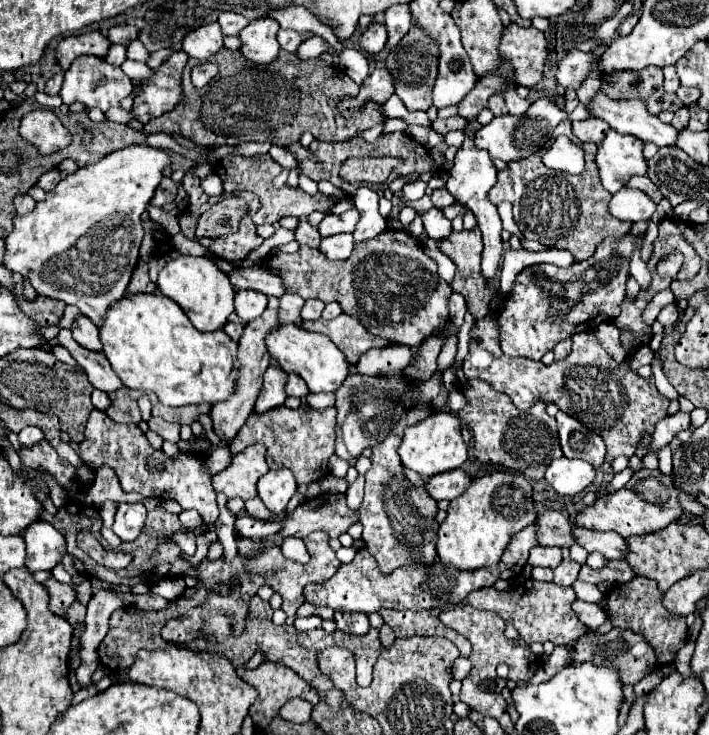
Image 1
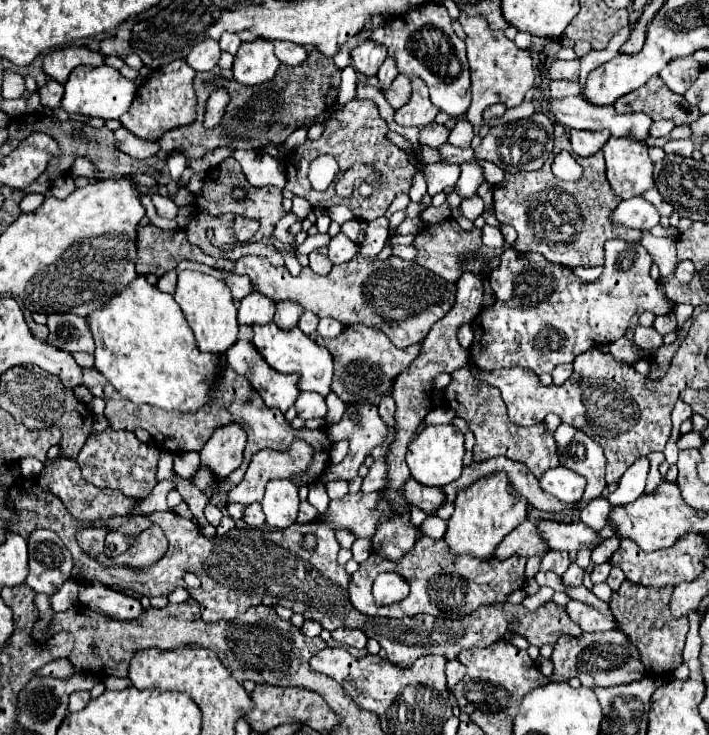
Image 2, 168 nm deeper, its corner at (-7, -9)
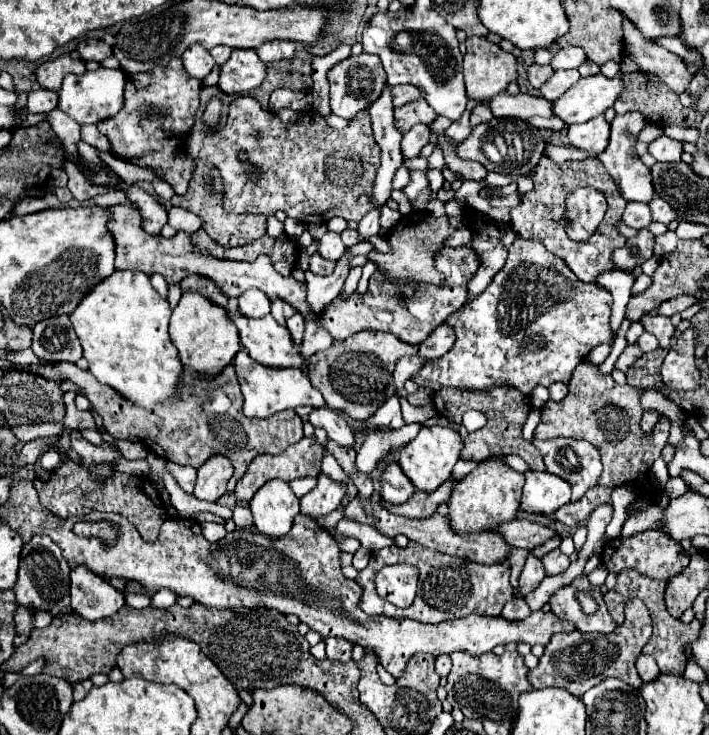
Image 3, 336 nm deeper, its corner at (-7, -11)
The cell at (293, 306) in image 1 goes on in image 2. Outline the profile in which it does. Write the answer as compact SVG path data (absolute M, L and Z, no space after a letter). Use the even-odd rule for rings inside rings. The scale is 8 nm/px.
M281 301L281 303L277 303L277 313L275 313L273 321L281 329L291 329L291 327L297 325L301 313L303 313L301 305L297 305L293 301Z

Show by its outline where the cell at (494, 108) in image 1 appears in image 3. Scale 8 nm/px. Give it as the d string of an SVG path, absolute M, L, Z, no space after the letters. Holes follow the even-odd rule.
M477 105L473 111L471 111L471 127L475 127L475 125L479 125L479 123L489 123L491 119L493 119L493 115L491 115L491 111L489 111L489 107L485 107L485 105Z

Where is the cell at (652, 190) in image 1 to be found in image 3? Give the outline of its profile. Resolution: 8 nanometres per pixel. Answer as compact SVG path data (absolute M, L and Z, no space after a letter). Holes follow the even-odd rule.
M653 199L651 203L649 203L649 207L651 207L651 217L653 217L653 221L659 221L659 223L671 223L671 221L675 221L677 219L677 213L675 213L675 209L669 205L669 203L665 203L665 201L661 201L661 199Z

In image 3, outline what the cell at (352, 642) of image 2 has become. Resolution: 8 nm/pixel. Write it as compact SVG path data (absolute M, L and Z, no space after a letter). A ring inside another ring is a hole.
M327 637L327 639L325 639L325 645L327 645L327 659L331 659L331 661L341 661L341 663L351 661L353 643L349 643L349 641L345 641L345 639Z

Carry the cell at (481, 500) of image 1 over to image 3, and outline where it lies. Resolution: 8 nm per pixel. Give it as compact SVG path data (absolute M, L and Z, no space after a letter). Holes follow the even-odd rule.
M489 457L481 461L463 481L459 481L449 499L449 519L451 527L461 533L469 531L487 531L509 519L515 519L519 511L521 489L525 483L525 475L513 471L503 457Z

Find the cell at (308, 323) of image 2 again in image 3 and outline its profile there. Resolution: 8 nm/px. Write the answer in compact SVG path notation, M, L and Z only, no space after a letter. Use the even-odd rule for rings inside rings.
M295 313L291 319L287 319L287 329L291 333L291 339L295 343L295 347L301 345L301 339L303 339L303 331L305 331L305 319L301 313Z

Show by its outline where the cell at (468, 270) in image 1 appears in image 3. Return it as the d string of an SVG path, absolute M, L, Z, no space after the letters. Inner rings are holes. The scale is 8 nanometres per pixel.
M413 211L409 215L403 215L397 227L393 227L385 241L391 245L389 253L379 253L373 249L367 259L373 261L383 275L383 279L389 281L415 281L415 283L431 283L431 285L441 285L443 275L435 271L433 267L433 251L439 251L443 247L443 239L447 239L455 229L449 225L447 217L435 219L427 211Z

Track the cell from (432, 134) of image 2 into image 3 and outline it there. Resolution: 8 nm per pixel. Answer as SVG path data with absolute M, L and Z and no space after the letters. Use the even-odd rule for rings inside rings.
M417 125L411 127L407 133L403 133L403 141L401 141L401 155L403 159L413 159L419 155L419 151L429 143L431 131L427 125Z

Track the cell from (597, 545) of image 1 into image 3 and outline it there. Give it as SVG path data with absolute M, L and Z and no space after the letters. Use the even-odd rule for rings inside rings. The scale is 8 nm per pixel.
M513 519L509 523L501 523L493 529L493 533L499 533L511 547L523 547L523 549L533 549L543 541L547 541L549 537L557 535L553 529L525 519Z

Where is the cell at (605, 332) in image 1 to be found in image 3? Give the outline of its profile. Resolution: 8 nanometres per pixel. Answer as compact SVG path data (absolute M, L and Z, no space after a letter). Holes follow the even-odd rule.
M629 345L629 347L625 347L625 351L621 353L621 357L617 359L617 363L615 363L615 369L619 369L619 371L627 371L639 357L641 357L643 353L641 353L641 349L637 347L637 345Z

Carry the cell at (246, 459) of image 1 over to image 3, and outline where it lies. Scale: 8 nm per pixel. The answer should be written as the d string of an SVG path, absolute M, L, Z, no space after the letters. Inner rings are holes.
M303 437L301 441L297 441L295 445L289 445L283 455L259 455L257 459L253 459L253 463L249 465L247 473L239 479L237 487L235 487L235 497L241 501L241 503L247 503L255 491L265 485L267 481L271 479L283 479L283 481L293 481L293 479L299 479L299 477L307 477L307 475L313 475L313 467L315 467L315 473L319 475L319 467L321 467L321 459L325 457L325 447L315 439L315 437Z

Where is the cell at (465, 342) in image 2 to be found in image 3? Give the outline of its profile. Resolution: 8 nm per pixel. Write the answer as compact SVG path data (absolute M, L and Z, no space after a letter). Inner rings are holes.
M439 325L423 343L409 345L391 333L363 331L345 341L335 341L327 351L319 351L311 359L311 383L321 391L329 409L343 409L351 419L365 421L371 417L389 397L397 393L393 383L393 369L399 357L417 355L427 361L443 357L453 347L453 329L449 325Z

